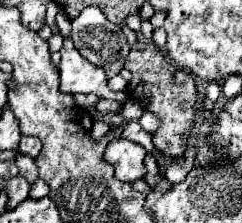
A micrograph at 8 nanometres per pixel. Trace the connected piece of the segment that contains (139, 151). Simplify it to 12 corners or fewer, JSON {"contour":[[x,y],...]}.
{"contour":[[122,137],[108,143],[104,159],[116,179],[144,179],[148,153]]}

